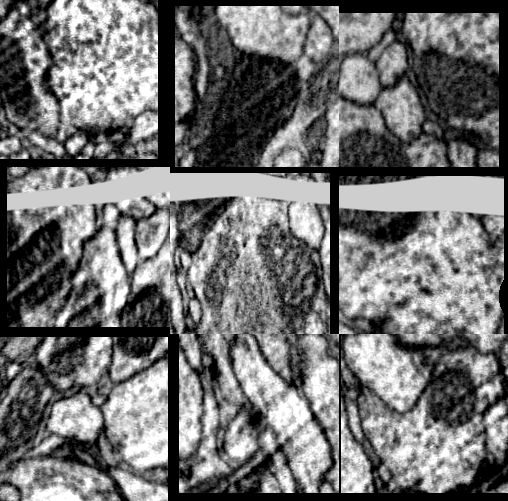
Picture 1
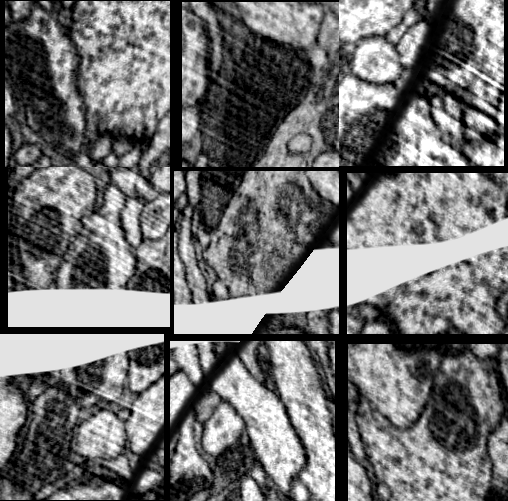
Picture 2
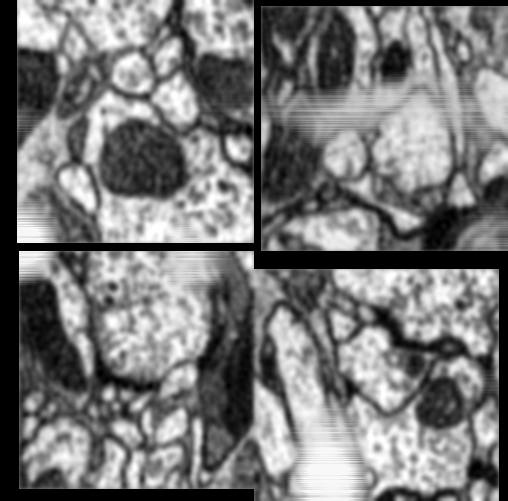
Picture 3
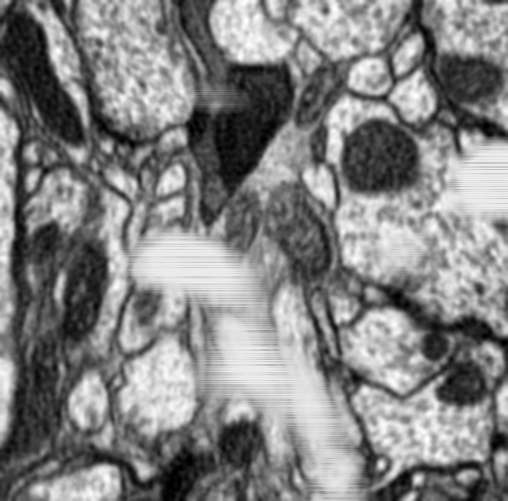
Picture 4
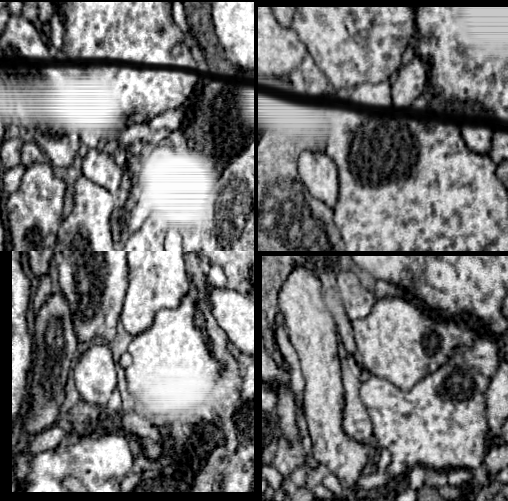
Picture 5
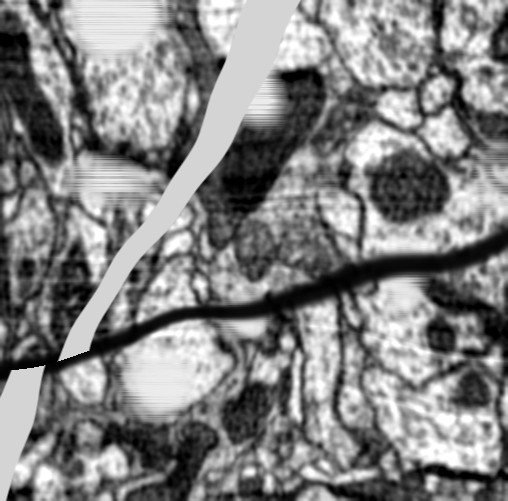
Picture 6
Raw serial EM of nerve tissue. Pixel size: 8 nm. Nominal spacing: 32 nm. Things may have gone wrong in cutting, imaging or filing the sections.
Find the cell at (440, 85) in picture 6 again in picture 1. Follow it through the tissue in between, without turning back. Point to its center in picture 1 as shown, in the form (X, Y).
(393, 65)

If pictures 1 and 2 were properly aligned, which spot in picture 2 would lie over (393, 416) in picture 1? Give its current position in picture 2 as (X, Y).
(394, 435)

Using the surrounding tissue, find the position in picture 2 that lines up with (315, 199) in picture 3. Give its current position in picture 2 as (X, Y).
(70, 478)

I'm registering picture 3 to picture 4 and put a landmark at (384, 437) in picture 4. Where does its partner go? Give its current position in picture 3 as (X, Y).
(371, 451)

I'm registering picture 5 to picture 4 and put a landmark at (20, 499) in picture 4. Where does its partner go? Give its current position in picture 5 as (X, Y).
(25, 469)

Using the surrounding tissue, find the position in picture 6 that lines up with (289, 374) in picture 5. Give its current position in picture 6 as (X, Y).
(291, 349)

